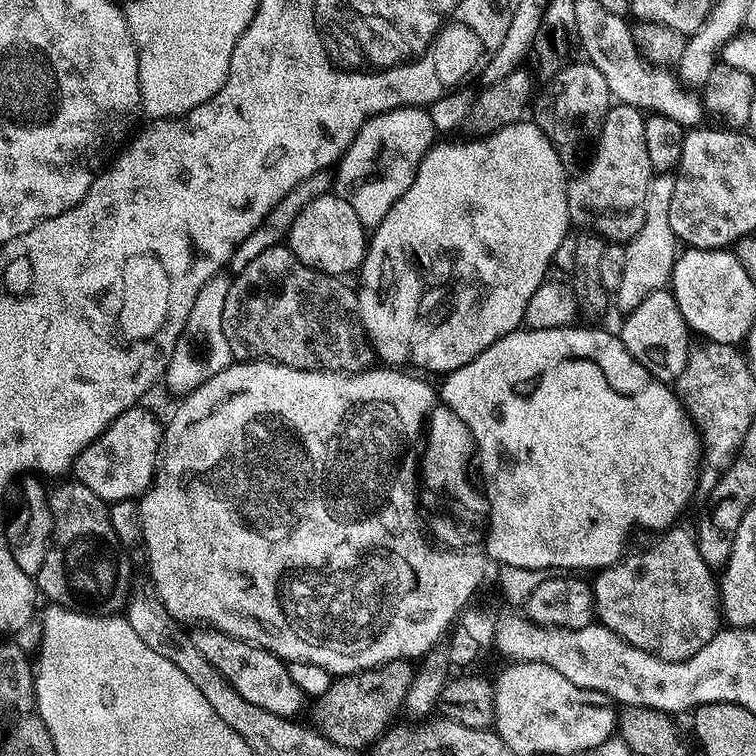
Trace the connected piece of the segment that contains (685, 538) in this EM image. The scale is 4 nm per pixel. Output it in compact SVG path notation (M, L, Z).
M673 526L659 537L660 540L653 548L648 548L645 552L640 552L637 556L631 554L625 555L623 558L611 564L609 568L601 568L595 573L596 580L592 584L592 596L596 600L595 619L604 627L608 628L614 634L618 634L630 646L638 646L638 650L646 650L646 654L662 658L666 662L682 662L686 658L690 658L694 654L698 654L698 650L702 650L702 646L706 646L706 642L710 642L710 638L714 638L716 632L722 628L722 609L720 607L720 597L718 595L718 580L714 575L713 569L702 558L702 554L696 545L696 537L691 531L688 532L681 526Z

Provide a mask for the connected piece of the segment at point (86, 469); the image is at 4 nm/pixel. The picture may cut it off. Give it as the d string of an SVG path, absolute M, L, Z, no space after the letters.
M137 406L118 414L114 422L78 454L74 465L75 479L82 486L90 486L105 502L133 500L144 495L152 486L162 451L163 427L144 406Z

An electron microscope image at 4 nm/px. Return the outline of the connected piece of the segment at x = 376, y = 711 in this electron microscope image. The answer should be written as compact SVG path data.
M391 660L377 668L351 672L349 676L333 679L326 694L315 697L312 720L315 731L343 748L362 750L383 735L395 719L396 711L404 708L404 699L410 690L414 668L407 660Z

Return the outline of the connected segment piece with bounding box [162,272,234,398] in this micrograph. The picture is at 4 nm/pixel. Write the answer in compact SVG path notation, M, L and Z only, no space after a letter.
M216 273L206 280L205 285L198 290L198 295L194 298L186 325L183 326L182 334L175 343L167 370L162 377L164 387L166 386L170 393L176 395L176 398L187 396L214 374L221 373L233 363L230 344L226 341L225 331L222 330L222 311L230 284L231 279L227 273Z

